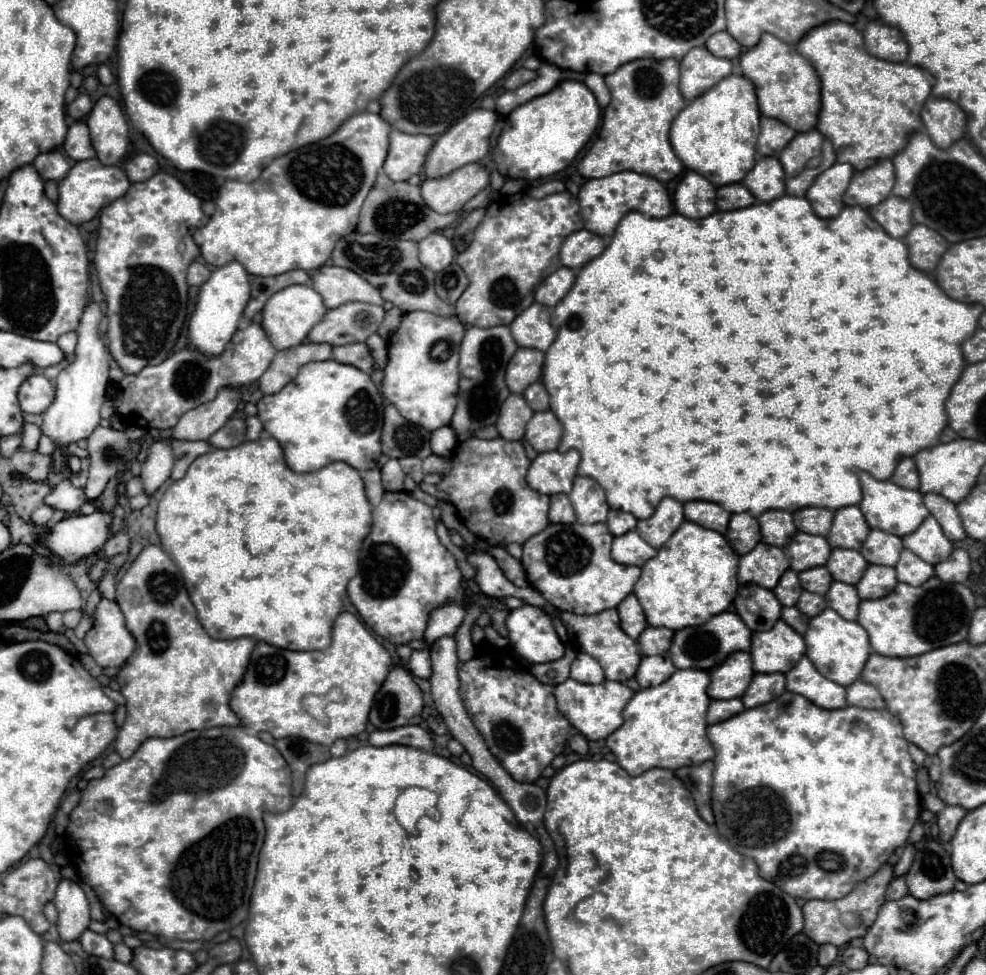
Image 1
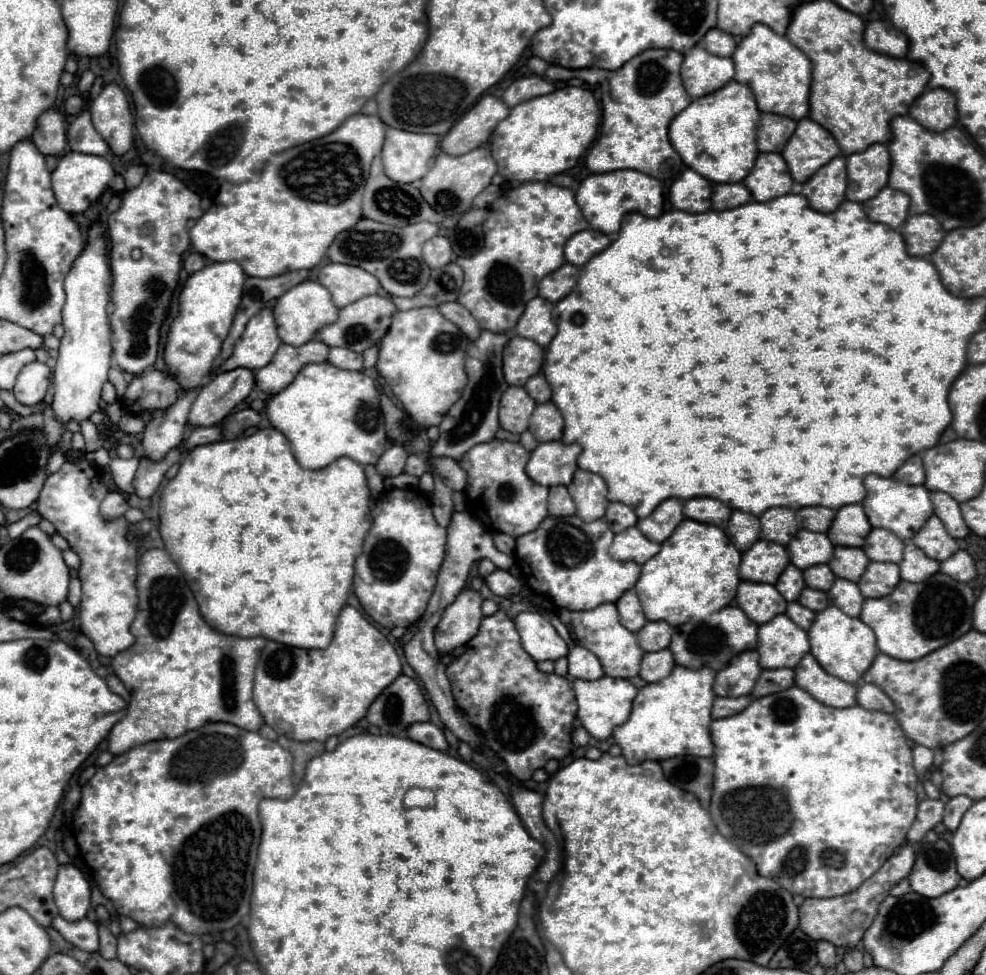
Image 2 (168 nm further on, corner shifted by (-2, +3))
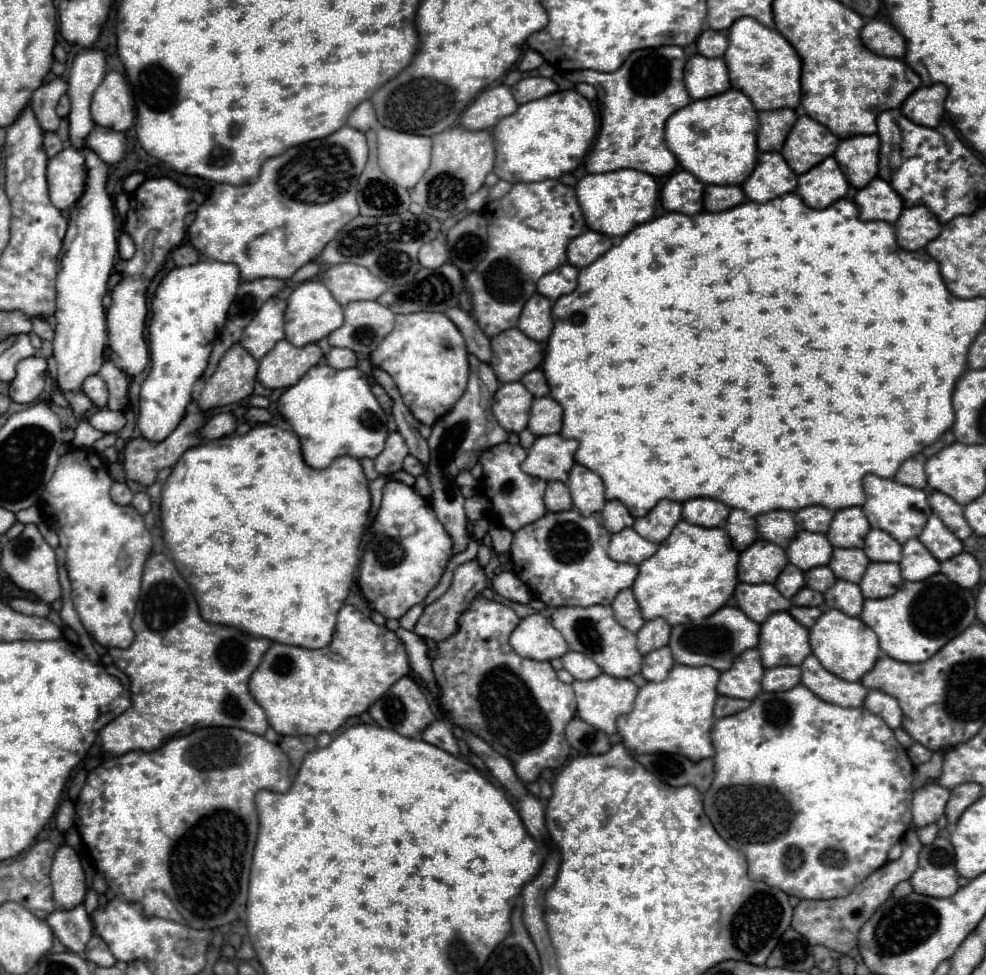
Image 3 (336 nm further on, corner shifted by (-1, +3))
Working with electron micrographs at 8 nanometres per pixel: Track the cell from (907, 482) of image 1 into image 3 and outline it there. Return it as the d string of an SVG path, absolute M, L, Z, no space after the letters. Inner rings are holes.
M921 453L911 457L909 461L905 461L899 467L899 471L895 475L895 481L903 483L903 485L909 485L909 487L915 487L915 489L927 489L927 475L923 471L925 461L927 461L927 457L921 455Z

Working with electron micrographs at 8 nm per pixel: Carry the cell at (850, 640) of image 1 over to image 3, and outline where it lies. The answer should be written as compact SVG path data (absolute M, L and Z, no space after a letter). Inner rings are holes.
M837 609L825 611L813 629L809 629L809 635L813 655L821 661L821 665L825 665L825 669L829 669L829 673L845 681L859 681L867 671L873 669L875 661L879 659L877 635L859 617L849 617Z

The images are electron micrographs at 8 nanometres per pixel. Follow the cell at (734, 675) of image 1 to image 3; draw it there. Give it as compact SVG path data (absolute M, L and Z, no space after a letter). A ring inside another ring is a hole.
M747 649L741 653L729 671L721 673L717 691L725 697L737 697L737 699L755 699L761 691L761 679L763 679L763 665L761 655L757 649Z

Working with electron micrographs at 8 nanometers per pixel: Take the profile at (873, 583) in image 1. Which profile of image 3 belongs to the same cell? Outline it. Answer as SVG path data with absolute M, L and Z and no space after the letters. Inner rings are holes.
M869 563L859 587L865 599L879 599L893 595L901 583L903 579L897 563Z

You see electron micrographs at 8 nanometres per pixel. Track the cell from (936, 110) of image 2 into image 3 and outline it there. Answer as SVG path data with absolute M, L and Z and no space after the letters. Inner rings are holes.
M941 83L919 87L905 99L905 103L901 105L901 113L917 125L937 127L945 113L943 107L945 99L947 99L947 89Z

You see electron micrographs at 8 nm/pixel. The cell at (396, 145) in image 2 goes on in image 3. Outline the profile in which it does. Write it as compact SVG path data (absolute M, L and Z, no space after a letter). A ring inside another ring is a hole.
M381 127L377 131L377 153L381 171L397 185L411 189L429 169L431 137L397 133Z

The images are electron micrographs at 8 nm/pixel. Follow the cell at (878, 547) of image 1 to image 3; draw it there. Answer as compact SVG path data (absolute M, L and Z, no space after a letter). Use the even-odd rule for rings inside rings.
M871 529L867 533L863 551L871 561L901 561L901 545L881 529Z

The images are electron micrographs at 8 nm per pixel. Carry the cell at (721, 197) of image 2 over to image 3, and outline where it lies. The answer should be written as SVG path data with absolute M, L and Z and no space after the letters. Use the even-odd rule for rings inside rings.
M707 185L703 209L717 213L721 209L731 209L743 201L745 201L745 193L741 191L739 185Z

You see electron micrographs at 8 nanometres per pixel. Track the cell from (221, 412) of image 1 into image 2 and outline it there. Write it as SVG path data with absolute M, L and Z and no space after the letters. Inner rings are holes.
M234 369L216 375L208 385L200 387L198 397L192 403L188 425L192 427L214 427L218 425L236 405L240 405L254 385L254 371Z

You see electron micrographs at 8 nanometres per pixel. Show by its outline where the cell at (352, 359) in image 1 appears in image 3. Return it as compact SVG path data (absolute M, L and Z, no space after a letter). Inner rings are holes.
M333 347L327 357L325 357L327 365L335 367L335 369L345 369L345 367L355 367L357 365L357 355L351 349L339 349Z

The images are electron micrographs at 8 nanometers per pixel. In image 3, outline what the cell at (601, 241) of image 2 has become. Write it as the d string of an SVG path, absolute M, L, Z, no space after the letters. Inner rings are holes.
M585 231L583 235L575 237L567 247L567 259L575 267L587 267L611 247L611 239L597 231Z

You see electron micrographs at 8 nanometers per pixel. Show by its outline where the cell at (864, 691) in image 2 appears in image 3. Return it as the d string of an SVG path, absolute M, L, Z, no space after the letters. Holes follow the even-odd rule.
M869 691L867 699L865 699L865 709L871 711L873 715L879 715L889 725L889 729L901 727L903 713L901 713L899 703L891 695L887 695L883 691Z

